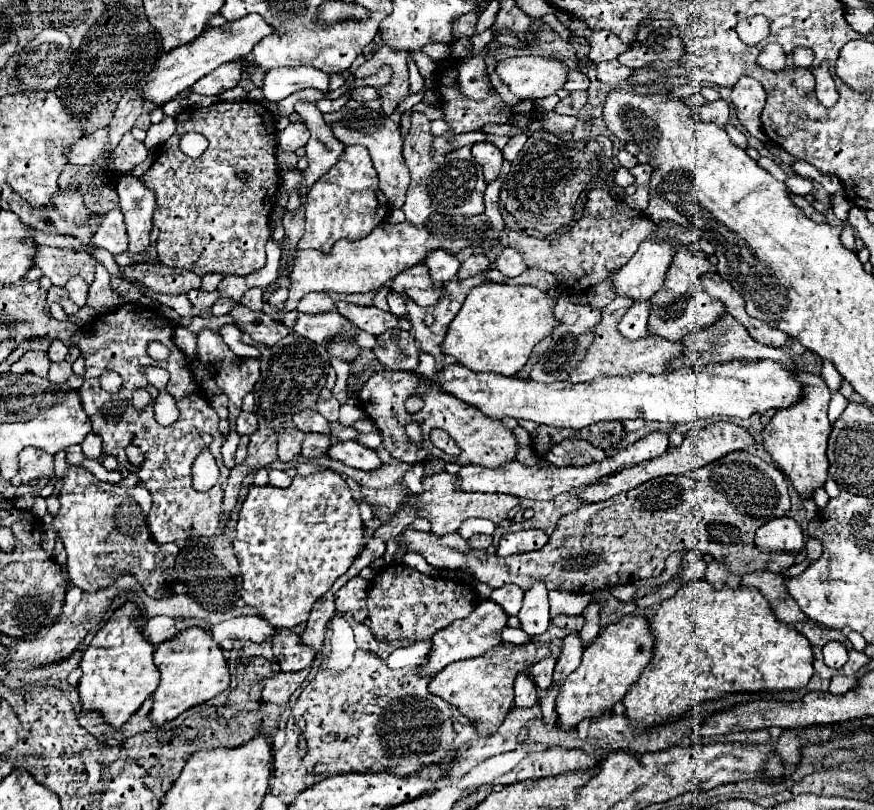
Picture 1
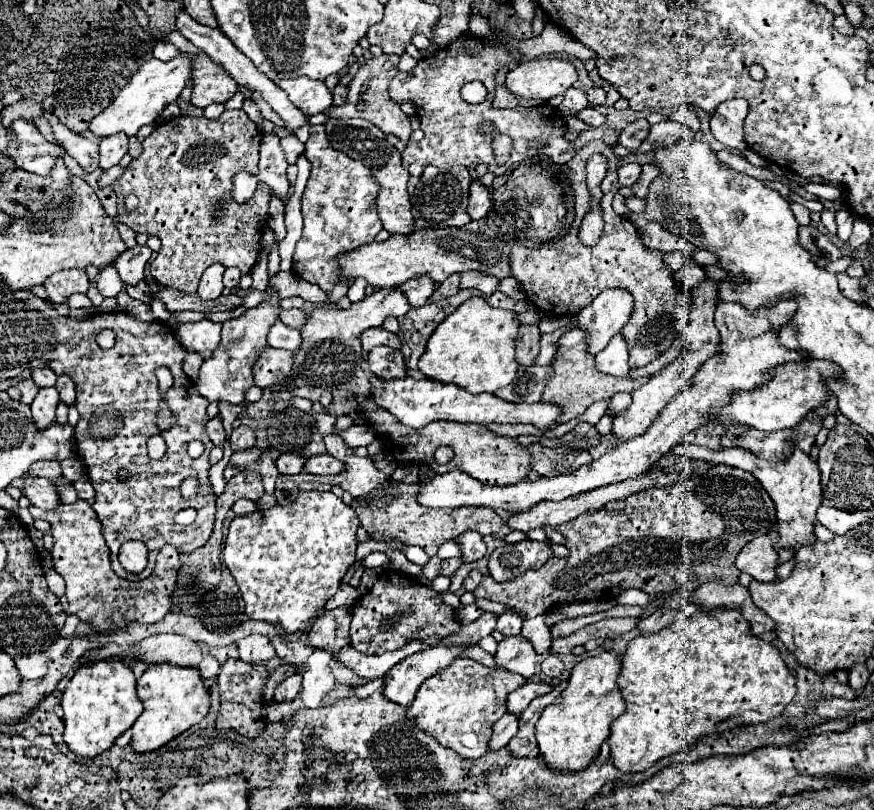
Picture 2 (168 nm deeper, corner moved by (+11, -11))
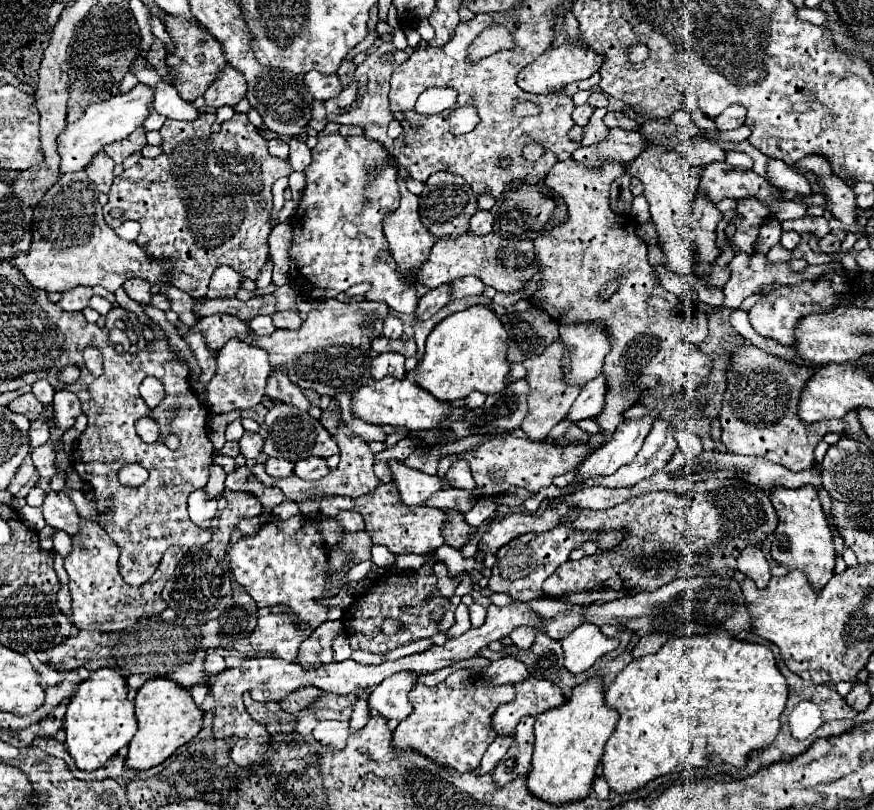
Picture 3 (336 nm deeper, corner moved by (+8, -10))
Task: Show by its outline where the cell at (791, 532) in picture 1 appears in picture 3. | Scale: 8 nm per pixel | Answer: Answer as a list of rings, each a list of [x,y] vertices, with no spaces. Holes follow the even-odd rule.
[[[753,545],[745,547],[745,551],[741,551],[741,555],[737,557],[737,569],[743,575],[751,577],[759,589],[763,589],[771,579],[769,561],[765,559],[763,551],[759,547],[753,547]]]

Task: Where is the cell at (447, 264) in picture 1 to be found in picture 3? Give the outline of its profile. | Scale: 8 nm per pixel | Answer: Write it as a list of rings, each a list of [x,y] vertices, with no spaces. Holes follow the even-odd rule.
[[[327,123],[327,127],[317,133],[317,145],[311,149],[313,161],[305,167],[305,191],[291,219],[293,241],[289,249],[289,279],[295,283],[301,297],[307,295],[307,299],[313,301],[337,297],[355,283],[369,283],[371,289],[365,293],[367,301],[385,301],[397,313],[415,313],[419,301],[417,289],[401,281],[383,235],[383,219],[389,211],[399,207],[401,199],[397,191],[397,163],[385,151],[383,143],[369,137],[341,137],[339,129],[339,123]]]

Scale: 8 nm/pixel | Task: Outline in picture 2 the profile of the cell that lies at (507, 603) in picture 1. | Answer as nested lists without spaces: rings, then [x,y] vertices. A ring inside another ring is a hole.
[[[506,610],[496,616],[496,630],[504,636],[510,634],[520,634],[522,630],[522,618],[514,610]]]

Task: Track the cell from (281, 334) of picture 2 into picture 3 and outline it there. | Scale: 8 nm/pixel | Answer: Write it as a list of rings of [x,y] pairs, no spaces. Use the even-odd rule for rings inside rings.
[[[265,315],[255,317],[253,321],[249,321],[249,329],[251,329],[253,333],[257,333],[257,335],[271,335],[271,333],[275,331],[271,317],[265,317]]]

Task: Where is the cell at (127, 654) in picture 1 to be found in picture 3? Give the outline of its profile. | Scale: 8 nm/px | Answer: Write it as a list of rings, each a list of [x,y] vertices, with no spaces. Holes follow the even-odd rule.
[[[99,669],[91,673],[91,679],[83,681],[71,697],[65,713],[65,745],[75,759],[77,769],[95,771],[103,767],[113,755],[117,755],[135,735],[137,719],[133,701],[129,701],[129,689],[125,679],[115,669]]]

